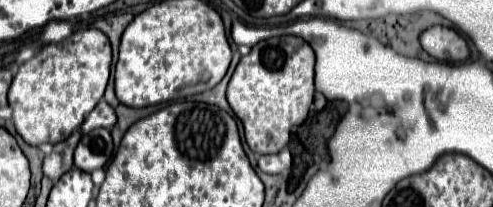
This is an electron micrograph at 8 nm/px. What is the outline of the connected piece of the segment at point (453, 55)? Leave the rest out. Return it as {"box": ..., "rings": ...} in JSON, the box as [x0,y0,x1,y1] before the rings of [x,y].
{"box":[421,28,469,62],"rings":[[[427,28],[421,34],[421,46],[429,56],[433,56],[439,62],[463,62],[469,58],[467,42],[453,28]]]}

